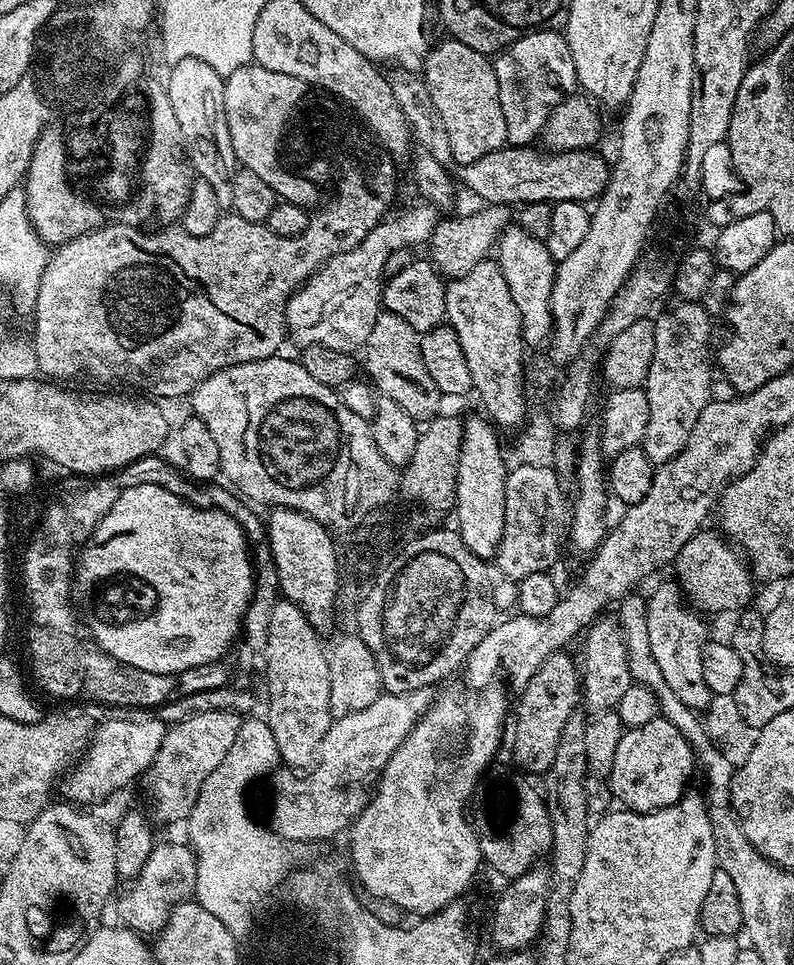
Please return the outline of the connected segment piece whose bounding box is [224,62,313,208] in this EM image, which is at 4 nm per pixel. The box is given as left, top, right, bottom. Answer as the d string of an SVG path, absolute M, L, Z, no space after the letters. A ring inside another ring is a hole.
M255 62L234 70L224 81L226 126L230 126L230 142L234 142L239 167L254 170L258 178L263 178L276 191L280 200L289 200L303 208L312 203L312 185L281 171L276 163L276 140L286 114L297 108L309 92L310 85L302 78L268 70Z

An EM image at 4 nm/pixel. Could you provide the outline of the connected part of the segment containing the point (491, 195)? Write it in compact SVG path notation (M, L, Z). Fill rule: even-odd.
M505 146L496 152L482 154L469 164L459 165L458 180L484 204L512 204L523 206L557 200L595 201L608 186L609 161L604 161L596 150L582 152L549 152L536 146Z

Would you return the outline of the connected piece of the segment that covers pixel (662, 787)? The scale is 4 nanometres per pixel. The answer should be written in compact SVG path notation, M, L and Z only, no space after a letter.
M657 718L646 722L646 726L624 731L614 754L614 770L610 770L608 787L627 811L657 812L666 806L674 806L674 802L689 791L688 779L692 772L694 776L693 760L692 747L682 734L678 734L678 726L670 726L668 720Z

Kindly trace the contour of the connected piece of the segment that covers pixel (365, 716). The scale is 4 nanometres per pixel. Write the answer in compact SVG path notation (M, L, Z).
M419 688L392 697L384 692L366 710L333 720L320 751L307 770L280 766L270 776L272 821L270 827L281 839L328 840L347 829L368 805L370 789L386 762L410 734L434 699L432 688Z

